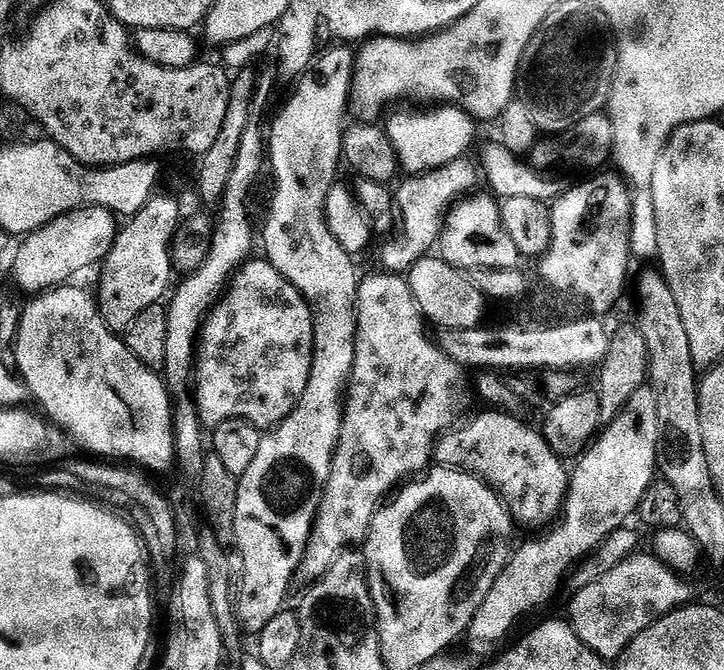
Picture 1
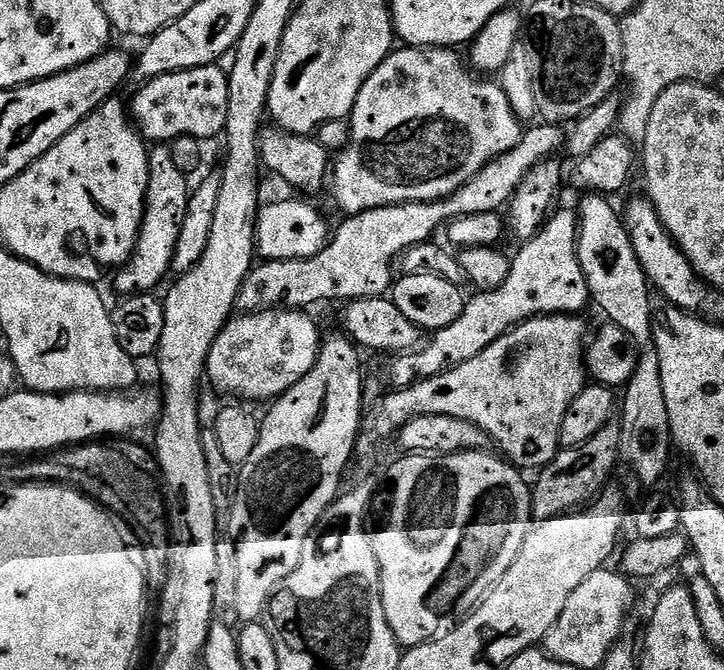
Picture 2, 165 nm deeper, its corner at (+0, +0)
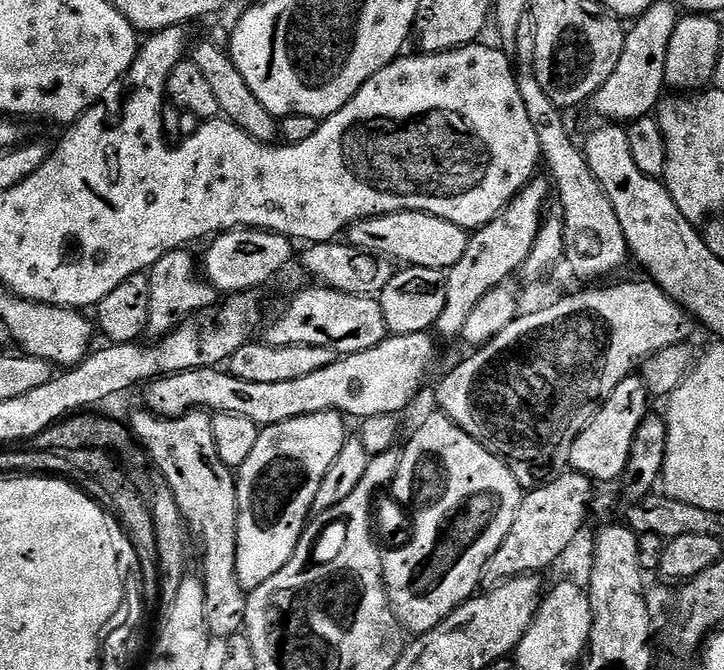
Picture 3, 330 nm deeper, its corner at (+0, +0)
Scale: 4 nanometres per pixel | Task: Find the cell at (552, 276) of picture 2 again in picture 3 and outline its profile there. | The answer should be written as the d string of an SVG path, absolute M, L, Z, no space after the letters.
M415 332L405 336L392 334L376 348L340 356L333 359L331 364L322 366L322 370L314 370L314 374L306 374L302 378L289 378L286 382L246 382L246 378L238 378L232 375L231 371L221 370L219 367L173 372L172 375L159 377L147 385L148 393L145 394L144 400L148 404L145 405L147 411L169 418L185 416L193 410L246 414L250 422L259 424L261 428L269 428L278 422L288 422L290 418L300 418L318 412L339 412L348 418L400 414L419 390L420 383L423 382L424 375L436 356L436 344L430 337L428 332Z

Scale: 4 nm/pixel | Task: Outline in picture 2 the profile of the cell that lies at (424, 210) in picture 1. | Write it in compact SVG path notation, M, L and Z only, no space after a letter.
M536 122L531 125L532 128L523 133L518 142L518 146L514 146L514 150L510 150L506 154L502 154L498 158L494 158L488 163L486 167L478 174L474 174L474 178L470 182L466 182L457 192L450 194L444 200L431 200L430 202L414 202L413 204L395 204L394 206L382 206L374 210L366 210L365 212L358 212L344 218L340 224L340 229L331 233L330 239L326 247L318 254L314 254L314 258L306 258L305 260L269 260L267 262L260 262L253 267L252 271L248 273L248 277L242 282L242 290L240 296L236 299L236 307L241 313L247 314L249 312L266 312L270 308L280 308L283 306L288 310L308 310L311 309L311 304L320 304L323 300L340 300L339 302L351 302L354 300L365 300L371 296L384 296L385 293L391 289L394 283L394 275L392 276L392 268L394 272L394 265L399 261L401 254L406 250L410 250L410 246L415 244L426 244L433 239L432 236L436 231L443 229L445 226L452 223L452 221L462 218L463 216L473 216L474 214L486 214L487 212L500 212L511 201L512 196L518 190L518 186L522 182L522 178L526 178L526 174L530 174L530 170L534 170L534 166L545 163L549 158L555 154L559 148L563 149L566 144L566 132L559 124L550 124L547 122Z

